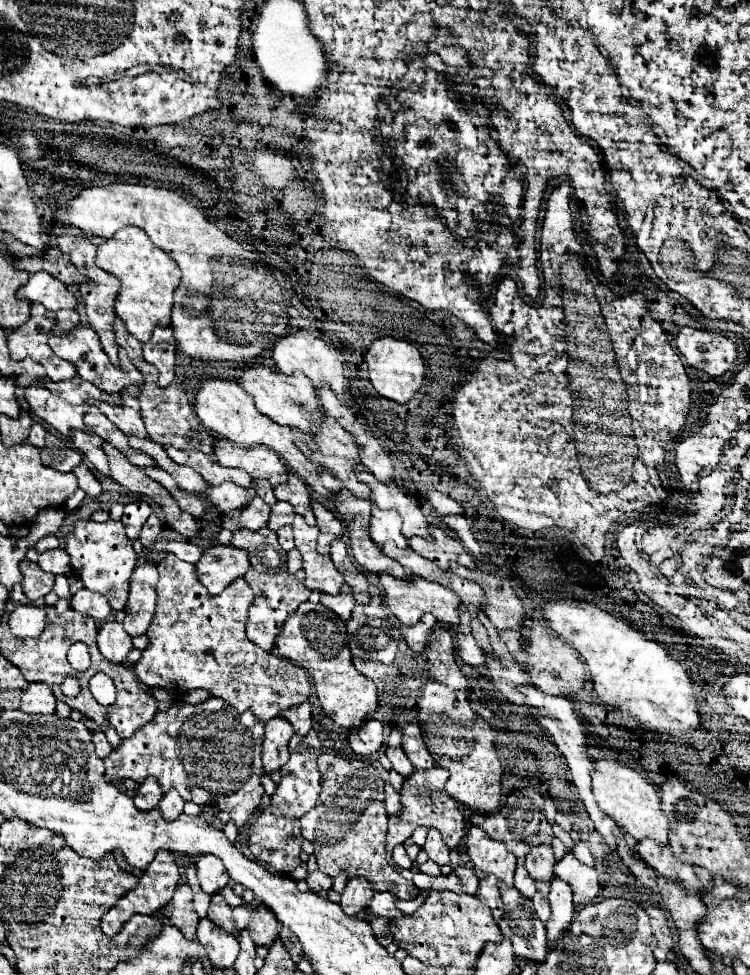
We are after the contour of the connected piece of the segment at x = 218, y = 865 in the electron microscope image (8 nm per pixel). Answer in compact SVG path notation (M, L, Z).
M201 855L199 857L197 877L199 877L201 889L207 895L215 895L219 889L223 889L229 883L229 875L225 871L225 865L215 855Z

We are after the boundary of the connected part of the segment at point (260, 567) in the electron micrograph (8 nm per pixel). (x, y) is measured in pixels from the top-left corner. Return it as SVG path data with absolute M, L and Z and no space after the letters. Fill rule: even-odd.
M263 527L259 531L239 529L231 537L231 545L245 549L249 553L251 567L261 573L281 573L287 571L287 553L279 547L275 531Z

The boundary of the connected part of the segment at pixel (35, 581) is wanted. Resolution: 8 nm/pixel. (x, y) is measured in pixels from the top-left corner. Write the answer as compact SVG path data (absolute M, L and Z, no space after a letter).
M23 559L19 567L21 567L21 573L23 573L23 583L21 583L23 585L23 593L31 601L41 599L49 591L53 591L53 579L55 579L55 575L43 573L39 569L39 565L33 563L33 561L29 561L29 559Z

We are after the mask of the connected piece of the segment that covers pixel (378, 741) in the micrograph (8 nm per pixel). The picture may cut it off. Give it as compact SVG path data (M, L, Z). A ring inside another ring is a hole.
M369 719L365 721L359 729L353 729L349 735L347 735L347 741L349 741L349 747L353 749L353 753L357 755L373 755L381 749L383 745L383 731L385 731L385 725L381 721L375 721L375 719Z

